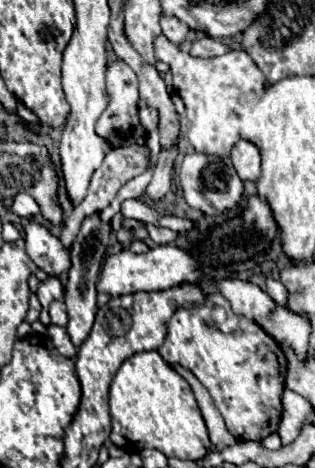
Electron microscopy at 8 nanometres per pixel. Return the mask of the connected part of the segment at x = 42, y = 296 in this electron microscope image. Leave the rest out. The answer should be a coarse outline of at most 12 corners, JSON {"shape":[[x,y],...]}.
{"shape":[[48,274],[38,284],[39,320],[50,324],[48,306],[64,296],[60,276]]}

